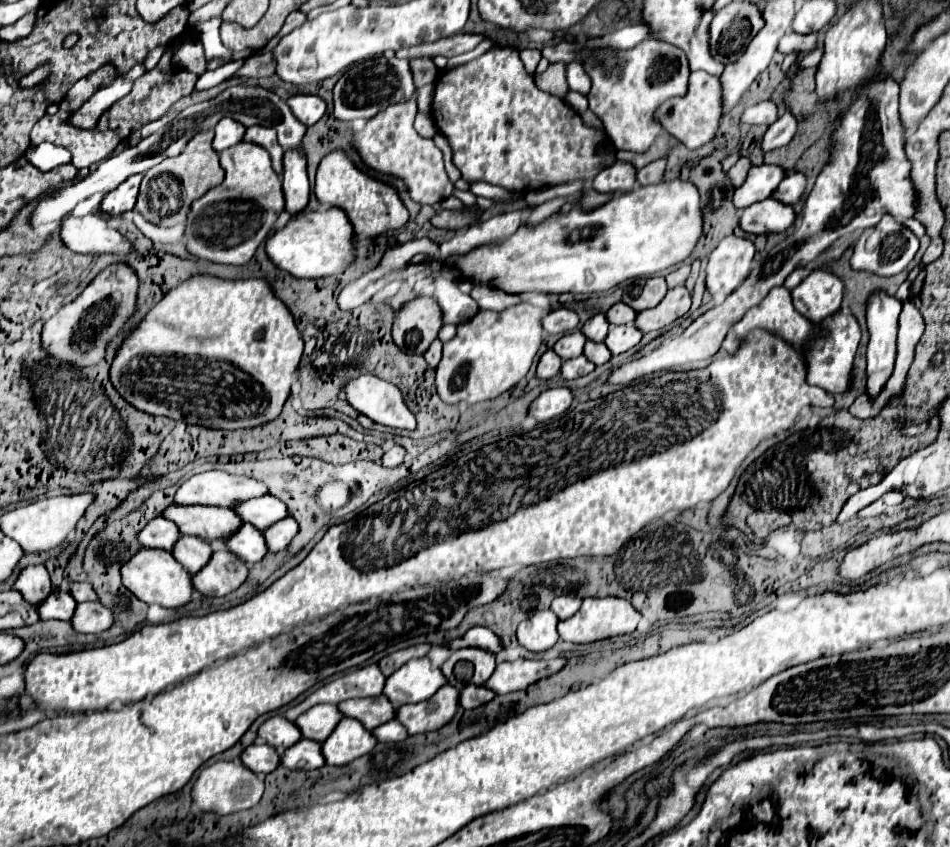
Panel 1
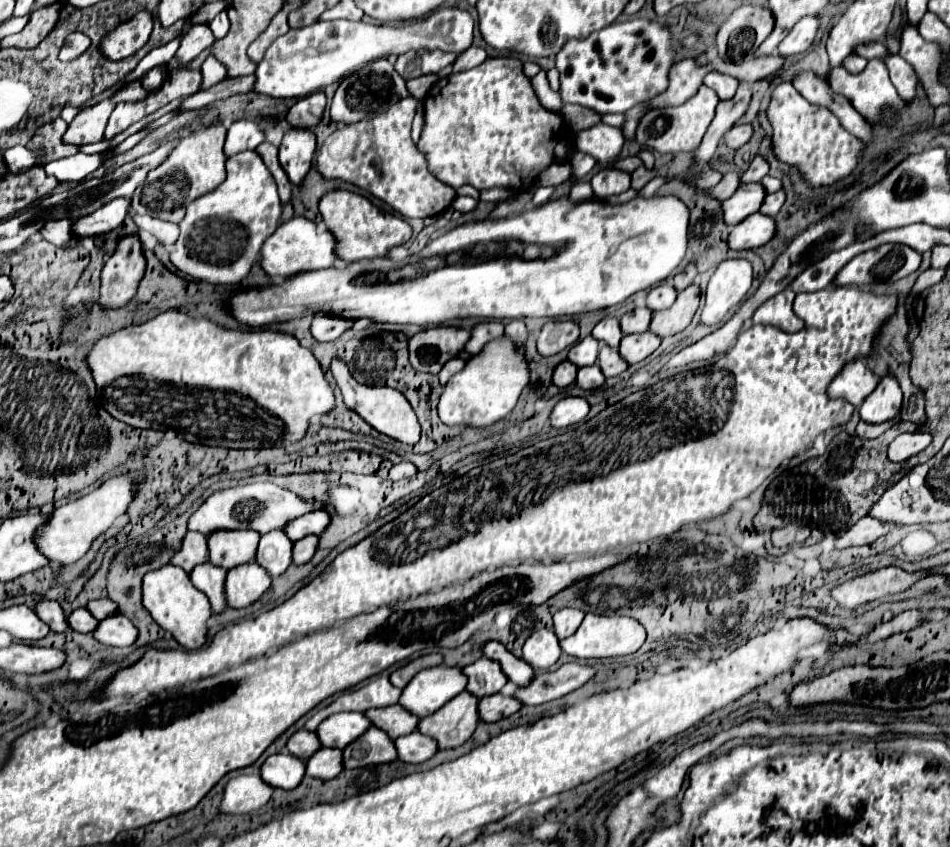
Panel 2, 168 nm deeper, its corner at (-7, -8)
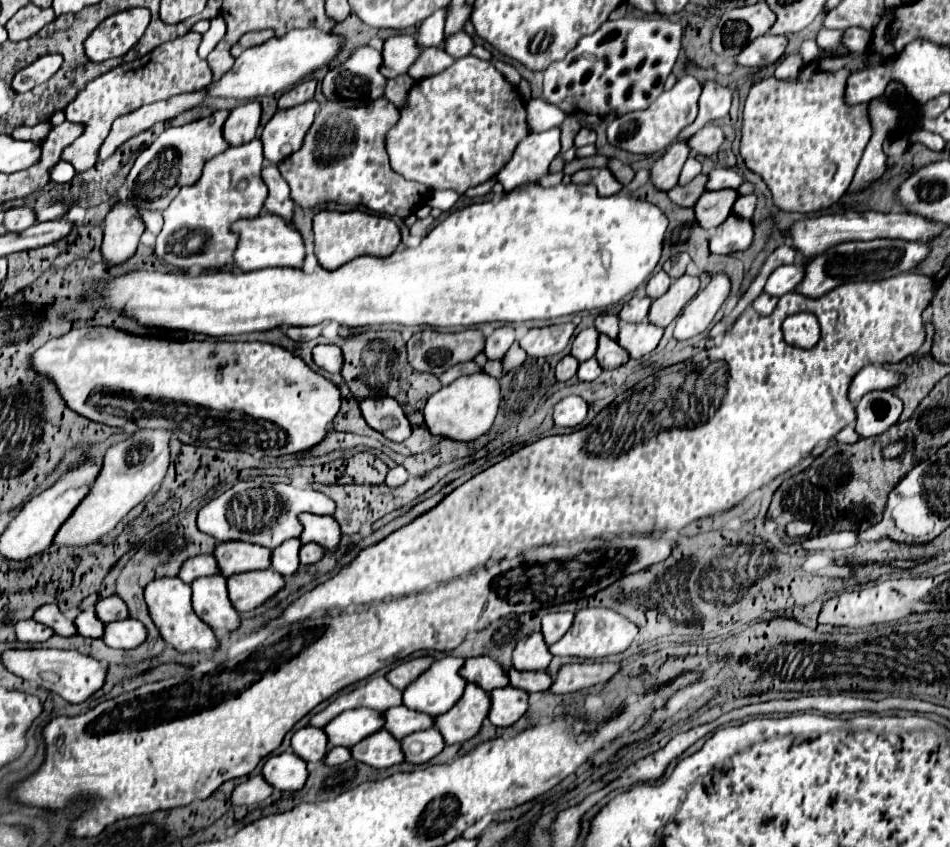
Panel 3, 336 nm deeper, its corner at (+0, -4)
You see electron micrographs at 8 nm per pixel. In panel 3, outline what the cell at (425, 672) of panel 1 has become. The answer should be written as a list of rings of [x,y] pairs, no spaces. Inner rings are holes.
[[[443,656],[435,660],[419,678],[403,690],[403,704],[411,710],[439,716],[447,712],[465,690],[459,670],[465,660],[457,656]]]

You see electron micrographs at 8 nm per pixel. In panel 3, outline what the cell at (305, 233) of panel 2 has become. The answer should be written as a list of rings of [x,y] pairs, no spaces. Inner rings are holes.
[[[261,214],[253,220],[237,220],[237,224],[233,224],[233,232],[239,232],[241,236],[241,244],[235,252],[235,264],[243,270],[263,270],[273,266],[301,268],[305,262],[307,250],[299,230],[287,224],[281,216]]]

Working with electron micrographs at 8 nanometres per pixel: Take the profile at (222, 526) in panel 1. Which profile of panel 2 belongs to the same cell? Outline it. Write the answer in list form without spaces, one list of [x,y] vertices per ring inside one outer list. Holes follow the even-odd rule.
[[[234,530],[234,532],[214,532],[208,536],[210,562],[224,570],[232,570],[240,564],[254,562],[256,544],[260,536],[252,530]]]

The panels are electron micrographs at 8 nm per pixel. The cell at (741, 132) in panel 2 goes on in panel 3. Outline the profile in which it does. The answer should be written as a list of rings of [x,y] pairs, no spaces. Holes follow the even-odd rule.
[[[707,124],[689,138],[689,146],[693,148],[693,154],[703,154],[703,156],[717,154],[723,142],[725,142],[725,134],[717,124]]]

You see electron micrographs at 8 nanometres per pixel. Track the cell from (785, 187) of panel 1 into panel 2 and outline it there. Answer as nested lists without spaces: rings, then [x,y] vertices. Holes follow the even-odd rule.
[[[778,190],[778,192],[768,194],[768,196],[764,198],[764,204],[762,204],[762,208],[760,208],[758,212],[760,212],[760,214],[766,214],[766,216],[774,216],[774,214],[782,208],[782,204],[784,204],[784,192]]]

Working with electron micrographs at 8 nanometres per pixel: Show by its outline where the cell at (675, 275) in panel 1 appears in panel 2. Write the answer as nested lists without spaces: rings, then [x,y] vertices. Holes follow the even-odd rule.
[[[692,264],[686,266],[682,272],[678,272],[678,274],[674,276],[674,286],[676,286],[676,290],[680,292],[680,290],[684,290],[686,286],[690,286],[692,280],[694,280],[694,276],[696,276],[696,268],[694,268]]]

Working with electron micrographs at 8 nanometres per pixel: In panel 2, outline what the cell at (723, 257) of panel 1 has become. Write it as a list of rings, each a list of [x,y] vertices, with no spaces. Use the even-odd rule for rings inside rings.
[[[746,260],[722,262],[706,288],[706,304],[700,316],[700,324],[718,324],[730,308],[742,302],[752,284],[752,266]]]

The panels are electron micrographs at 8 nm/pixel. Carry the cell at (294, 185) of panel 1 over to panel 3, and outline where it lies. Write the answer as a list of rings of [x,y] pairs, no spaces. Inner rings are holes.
[[[315,102],[303,104],[301,108],[279,110],[263,128],[261,134],[265,160],[269,160],[271,164],[281,164],[293,152],[297,152],[313,124],[315,112],[317,112]]]

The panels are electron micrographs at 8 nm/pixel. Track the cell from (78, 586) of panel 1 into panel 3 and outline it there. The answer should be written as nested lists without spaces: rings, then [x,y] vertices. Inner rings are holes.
[[[109,596],[109,598],[101,598],[97,604],[95,604],[95,614],[97,618],[107,624],[107,622],[113,622],[113,620],[123,620],[129,616],[127,608],[125,608],[125,602],[119,598],[119,596]]]

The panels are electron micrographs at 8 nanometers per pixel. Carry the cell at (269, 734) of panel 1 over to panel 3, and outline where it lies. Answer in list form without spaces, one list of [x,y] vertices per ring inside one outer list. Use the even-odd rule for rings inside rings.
[[[305,726],[293,734],[291,748],[305,762],[319,762],[327,752],[327,736],[319,728]]]

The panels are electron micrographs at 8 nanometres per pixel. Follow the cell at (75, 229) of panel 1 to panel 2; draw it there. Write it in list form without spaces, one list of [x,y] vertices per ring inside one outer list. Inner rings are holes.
[[[60,218],[60,220],[48,220],[44,222],[44,228],[40,230],[38,238],[52,242],[54,246],[60,248],[70,248],[78,244],[78,238],[70,232],[70,220],[68,218]]]

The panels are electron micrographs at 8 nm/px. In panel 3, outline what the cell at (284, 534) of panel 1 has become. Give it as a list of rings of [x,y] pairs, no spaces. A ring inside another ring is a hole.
[[[313,542],[303,544],[301,550],[299,550],[301,564],[313,564],[313,562],[321,560],[321,556],[323,556],[323,548],[319,544],[313,544]]]

